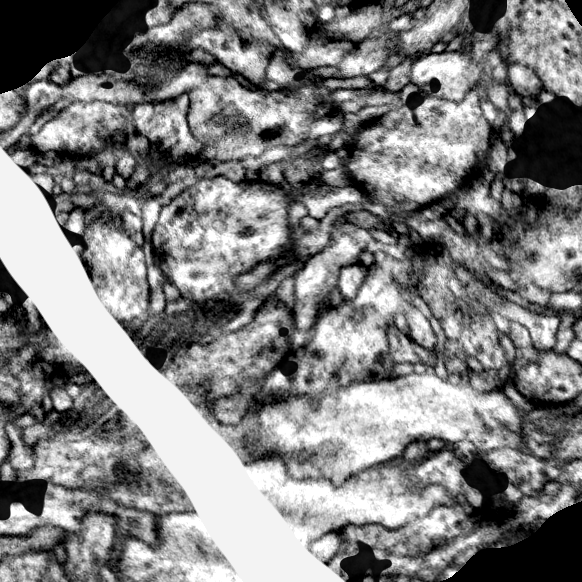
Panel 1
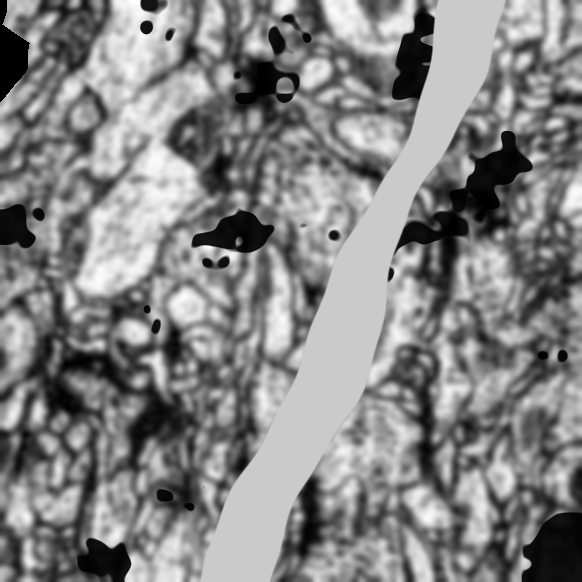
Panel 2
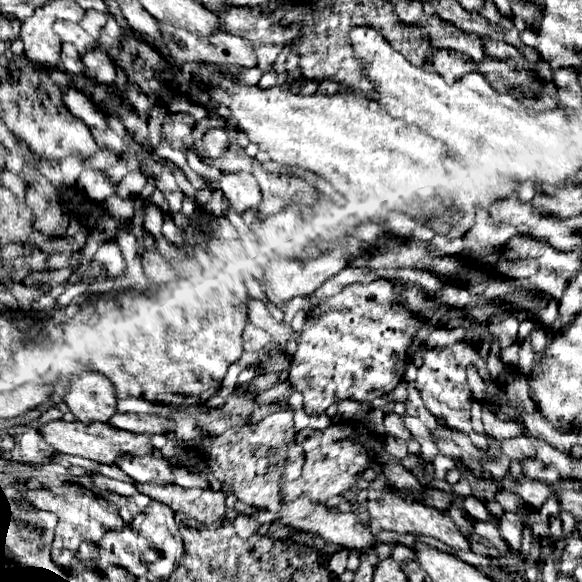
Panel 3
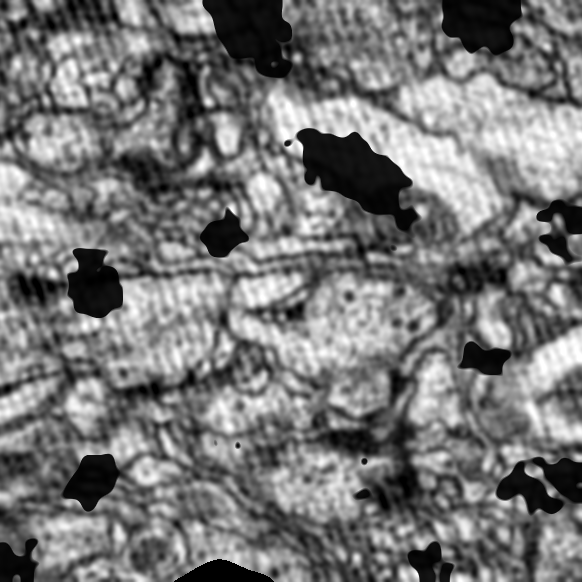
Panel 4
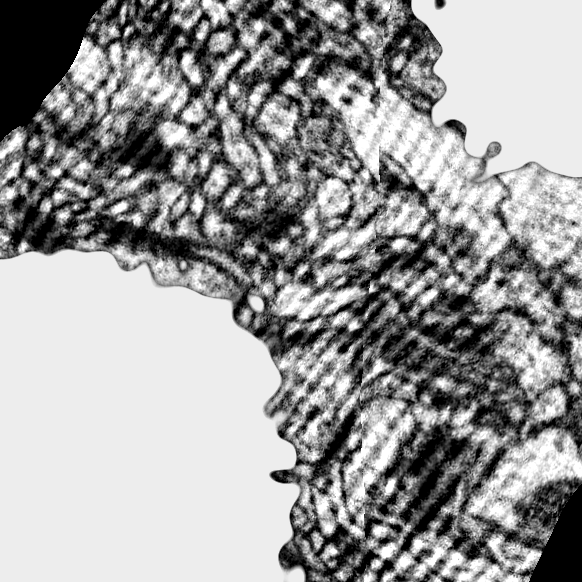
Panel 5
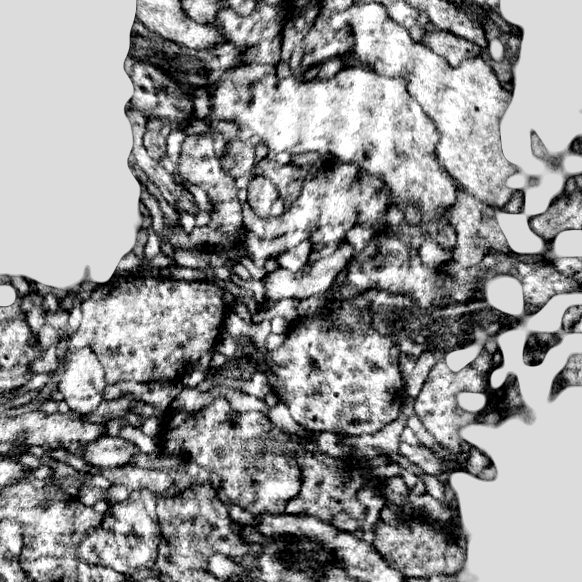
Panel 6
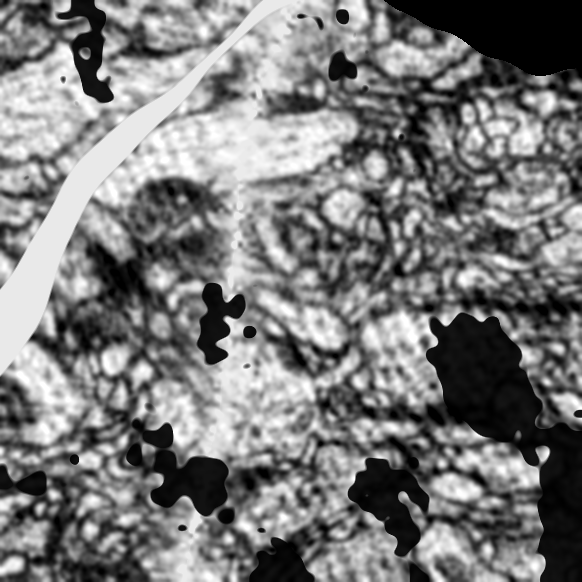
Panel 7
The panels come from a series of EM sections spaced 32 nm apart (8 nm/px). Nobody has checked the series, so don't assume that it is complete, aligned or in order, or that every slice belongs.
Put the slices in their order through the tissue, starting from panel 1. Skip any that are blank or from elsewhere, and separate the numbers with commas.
1, 6, 5, 3, 7, 2, 4

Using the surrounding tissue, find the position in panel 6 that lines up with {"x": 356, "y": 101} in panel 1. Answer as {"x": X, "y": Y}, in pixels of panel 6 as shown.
{"x": 147, "y": 413}

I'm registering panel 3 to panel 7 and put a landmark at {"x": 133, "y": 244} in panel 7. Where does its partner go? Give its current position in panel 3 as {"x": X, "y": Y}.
{"x": 467, "y": 241}

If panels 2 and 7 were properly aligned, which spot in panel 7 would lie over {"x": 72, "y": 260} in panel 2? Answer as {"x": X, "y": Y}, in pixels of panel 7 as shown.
{"x": 298, "y": 105}

